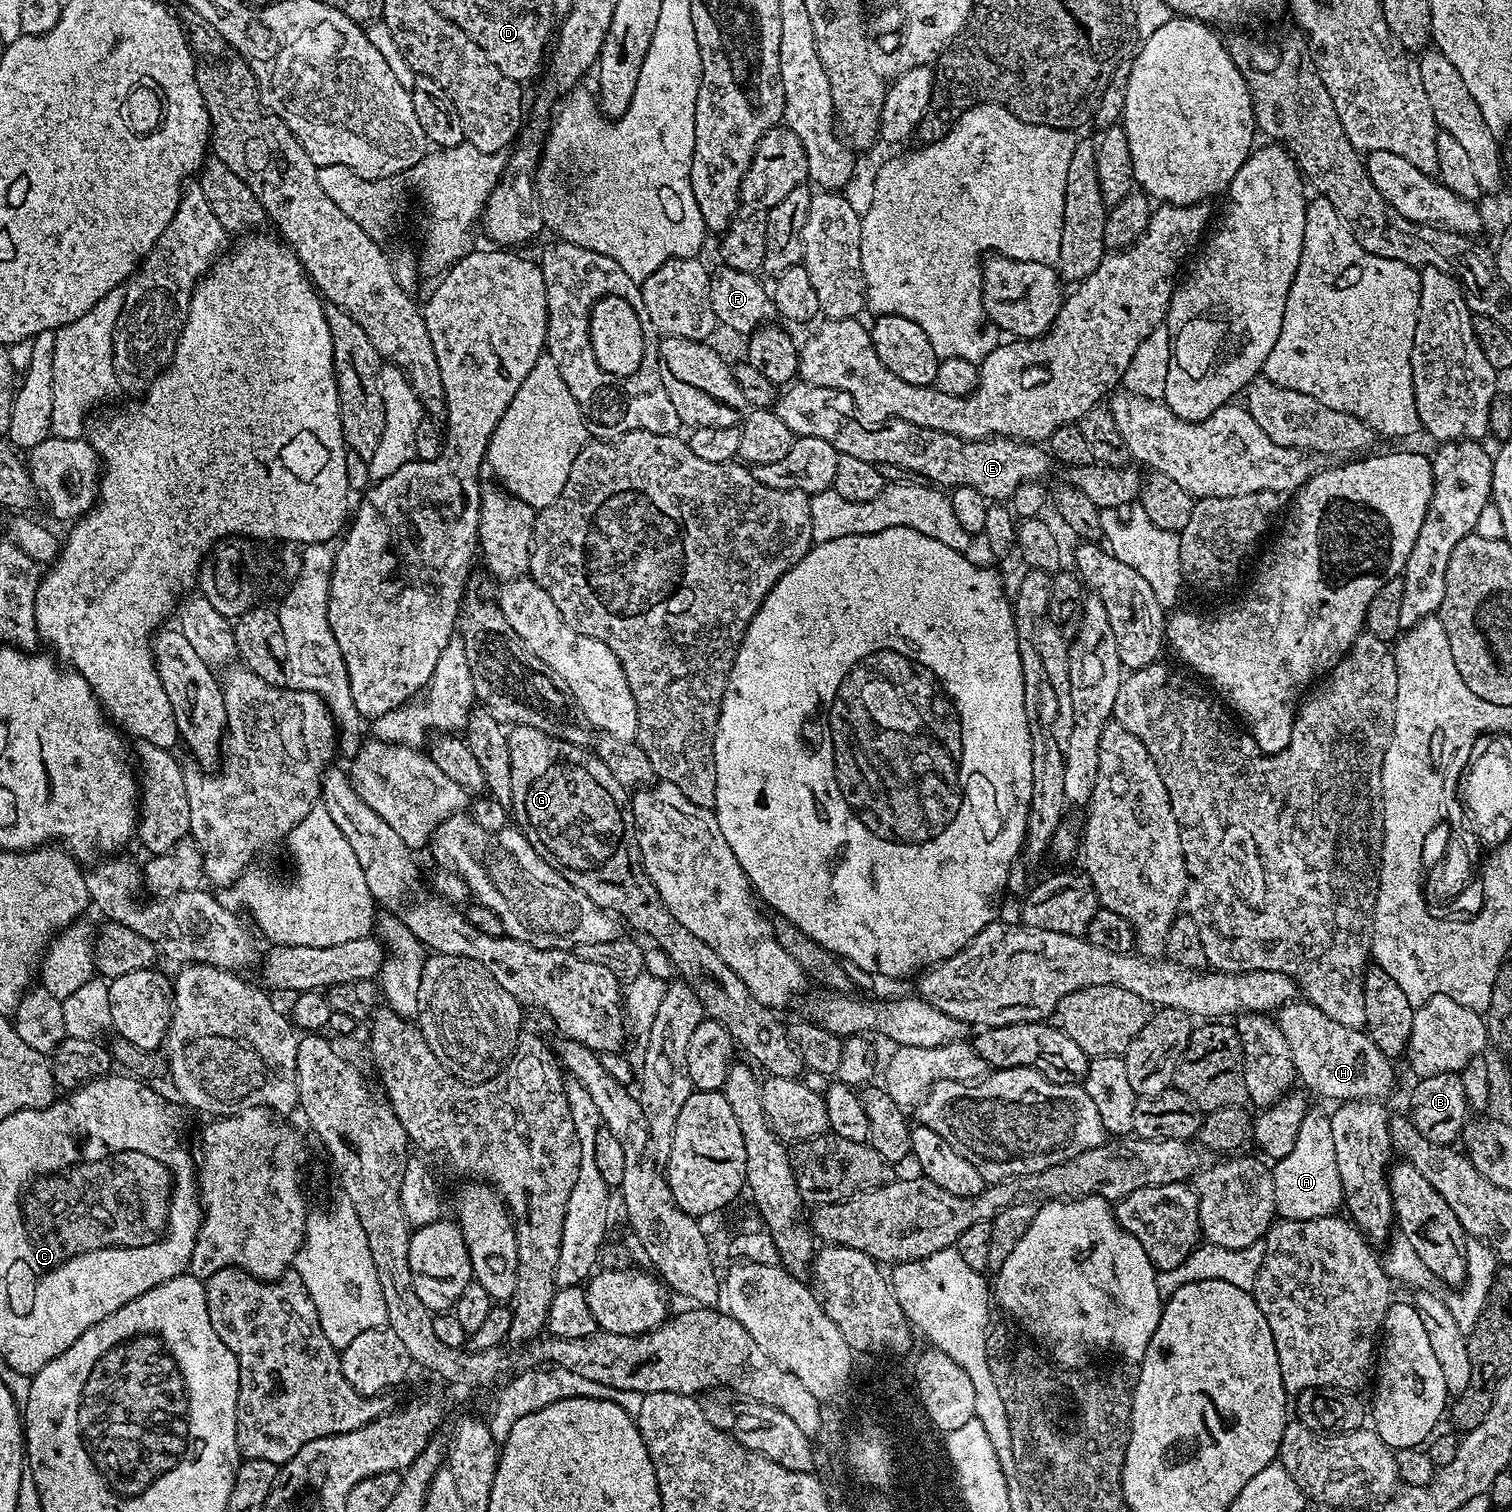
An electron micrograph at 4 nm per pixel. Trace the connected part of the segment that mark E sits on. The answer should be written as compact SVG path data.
M793 382L779 393L774 410L778 418L790 426L793 437L826 438L841 456L850 454L877 466L893 464L896 468L917 472L920 475L917 477L936 486L972 486L988 502L1007 501L1018 486L1028 480L1039 481L1054 465L1053 457L1045 449L1044 453L1036 442L1015 438L964 440L961 436L895 418L869 422L850 394L830 386Z

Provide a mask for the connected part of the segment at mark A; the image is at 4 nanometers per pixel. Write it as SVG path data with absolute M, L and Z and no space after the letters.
M1308 1106L1298 1127L1297 1141L1290 1154L1271 1165L1274 1178L1276 1216L1281 1220L1313 1220L1341 1211L1344 1191L1334 1154L1334 1134L1330 1131L1329 1109Z

